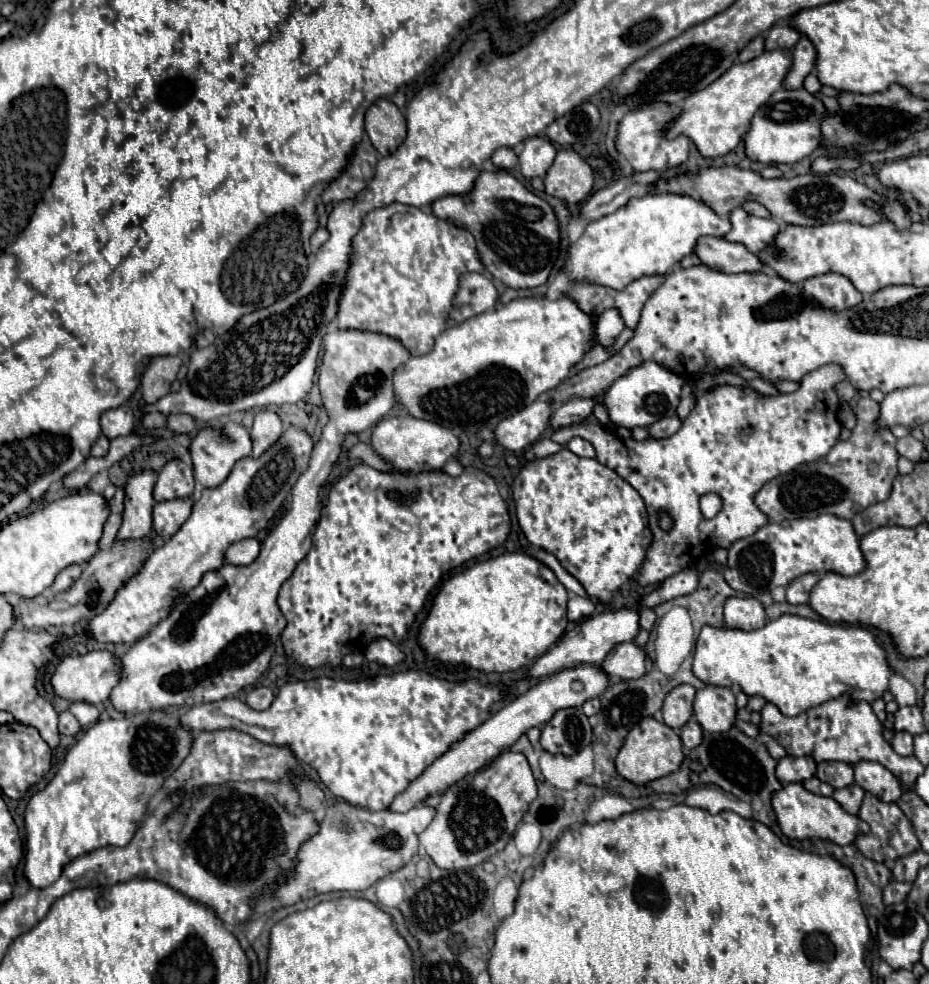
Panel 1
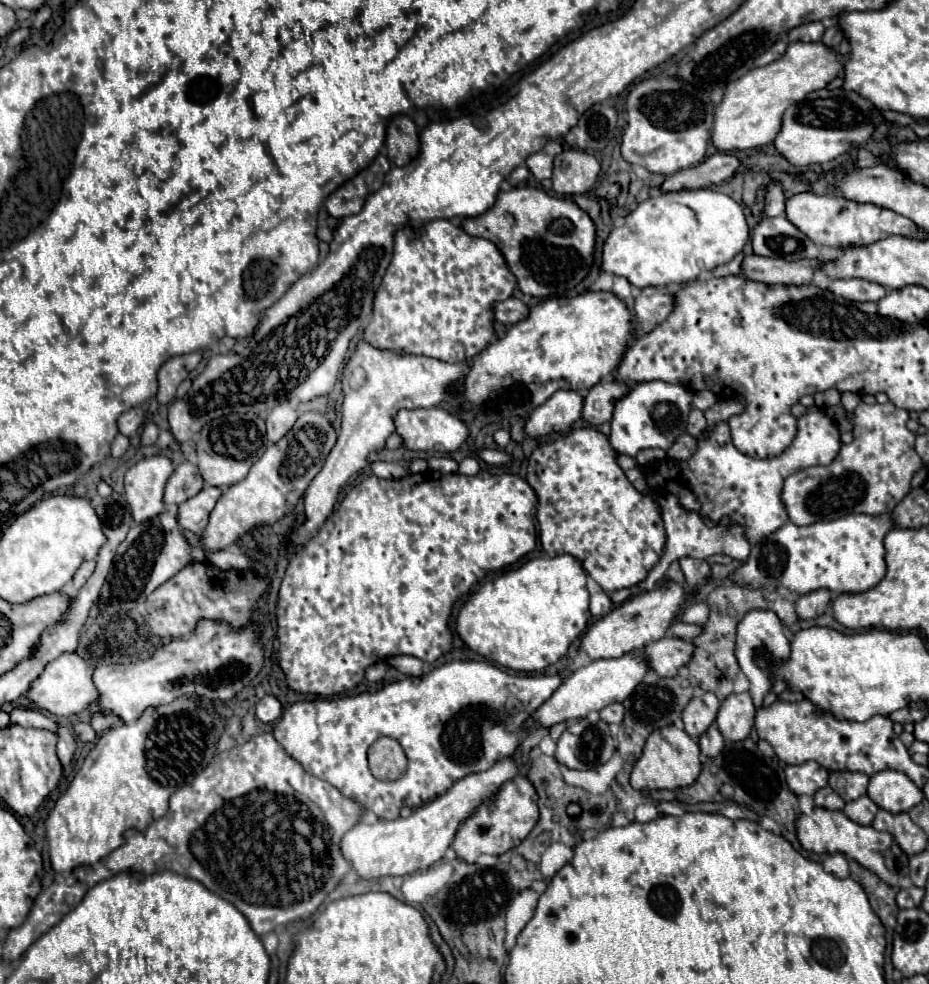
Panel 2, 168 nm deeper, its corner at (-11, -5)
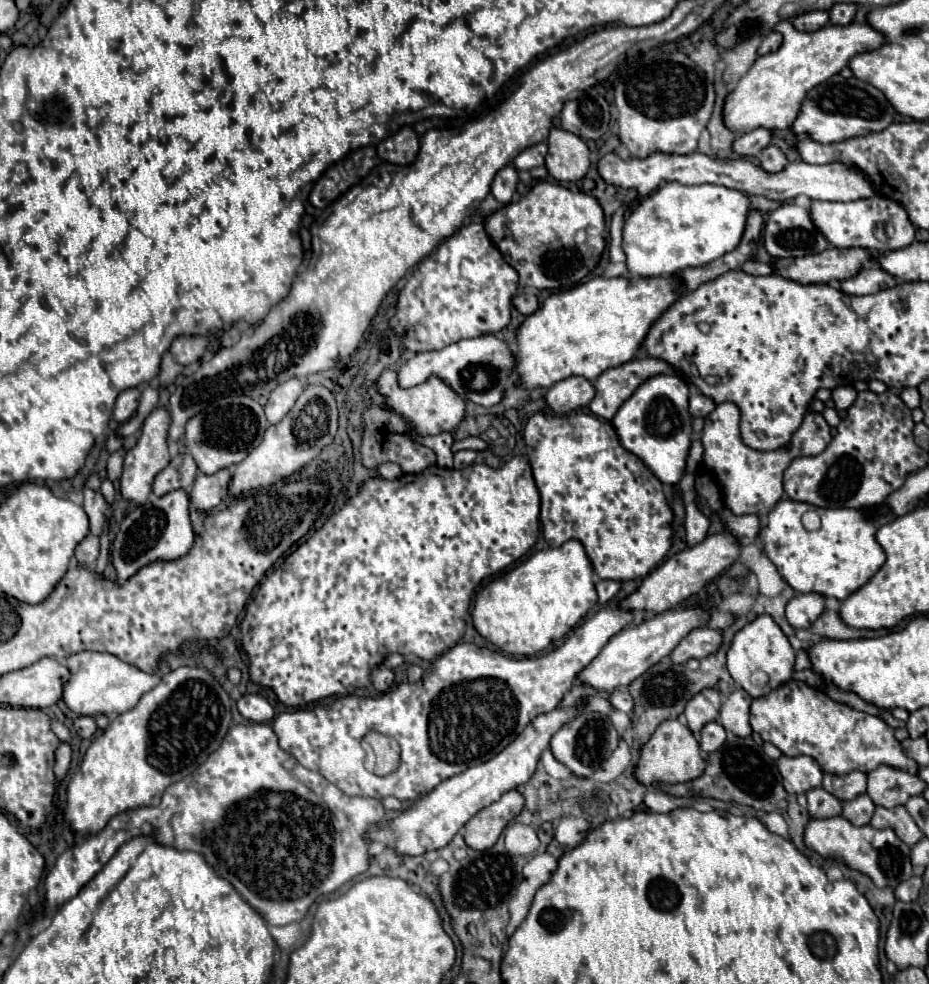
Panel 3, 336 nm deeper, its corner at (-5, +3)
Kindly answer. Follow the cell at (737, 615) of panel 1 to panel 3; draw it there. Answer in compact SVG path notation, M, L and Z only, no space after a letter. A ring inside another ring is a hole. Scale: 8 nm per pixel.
M756 615L754 621L746 623L734 635L726 659L728 671L736 685L748 691L752 697L762 697L762 693L770 693L770 689L776 689L780 683L790 679L794 665L794 649L770 615Z

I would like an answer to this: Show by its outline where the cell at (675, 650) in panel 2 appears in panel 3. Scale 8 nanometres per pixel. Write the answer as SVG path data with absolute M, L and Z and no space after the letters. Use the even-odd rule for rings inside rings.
M696 627L692 629L670 653L670 659L674 665L682 665L688 659L702 659L714 651L718 651L718 645L722 643L720 631L708 629L708 627Z

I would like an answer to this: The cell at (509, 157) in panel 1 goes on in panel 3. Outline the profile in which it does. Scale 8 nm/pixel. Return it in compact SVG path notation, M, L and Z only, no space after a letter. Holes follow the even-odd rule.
M506 165L496 173L496 177L492 181L492 195L498 199L498 203L506 205L512 201L516 183L518 183L518 171L514 165Z

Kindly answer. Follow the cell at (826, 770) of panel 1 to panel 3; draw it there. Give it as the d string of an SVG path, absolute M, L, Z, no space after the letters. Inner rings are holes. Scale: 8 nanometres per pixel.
M852 771L840 776L825 773L822 787L839 800L849 801L866 791L866 775L862 771Z

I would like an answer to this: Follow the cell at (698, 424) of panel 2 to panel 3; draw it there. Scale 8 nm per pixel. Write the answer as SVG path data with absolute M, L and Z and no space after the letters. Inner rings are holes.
M702 393L690 397L690 415L692 417L706 417L714 407L716 407L714 401L710 401L710 397L704 397Z

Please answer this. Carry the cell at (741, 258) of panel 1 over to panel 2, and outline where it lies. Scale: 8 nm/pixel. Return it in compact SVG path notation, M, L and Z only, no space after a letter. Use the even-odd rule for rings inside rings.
M750 255L742 263L742 271L752 281L762 281L768 285L782 283L782 285L810 285L814 271L820 269L820 259L800 259L800 261L786 261L786 259L770 259L760 255Z

